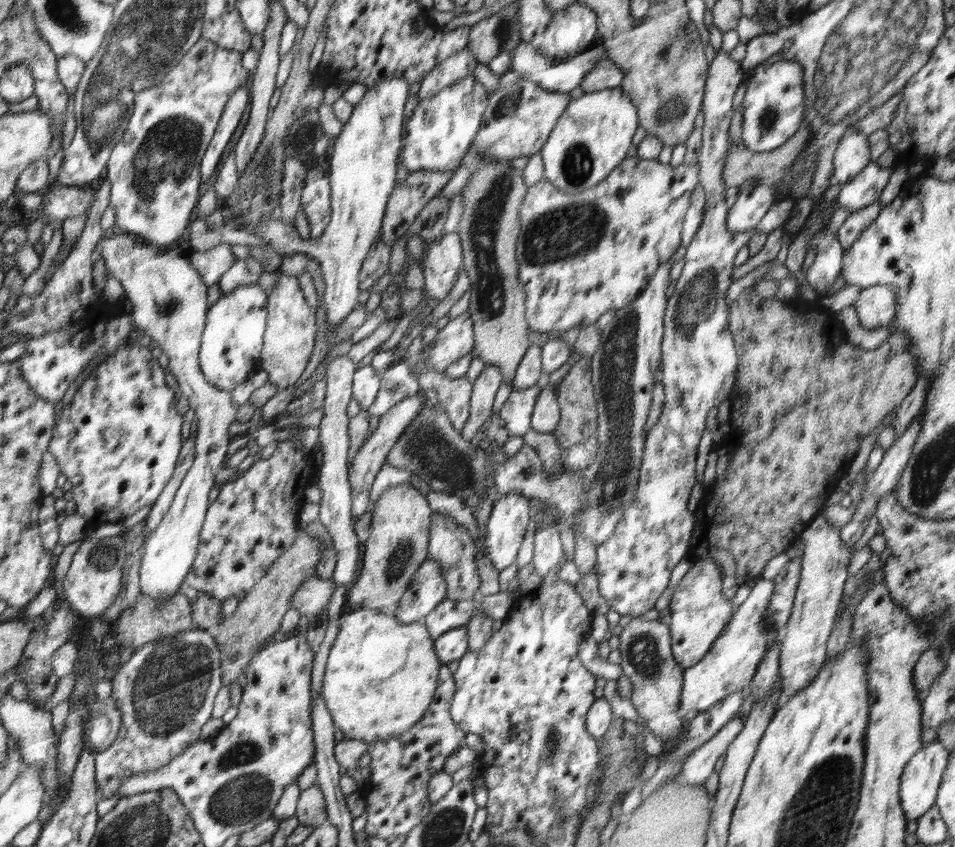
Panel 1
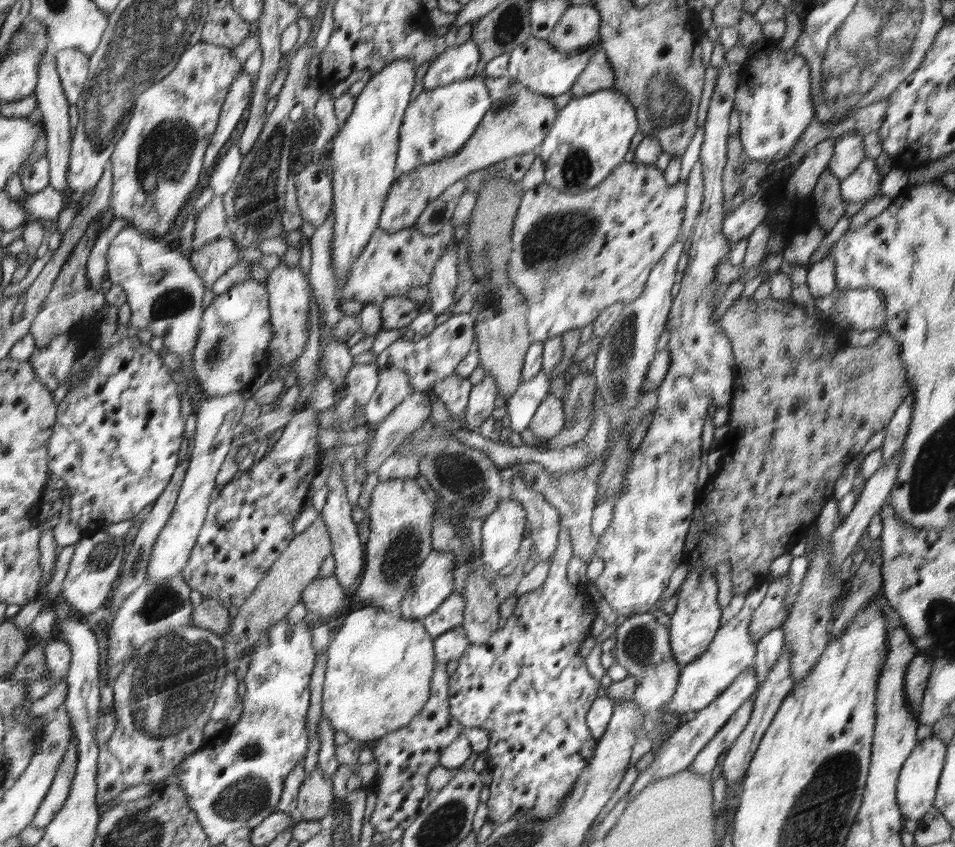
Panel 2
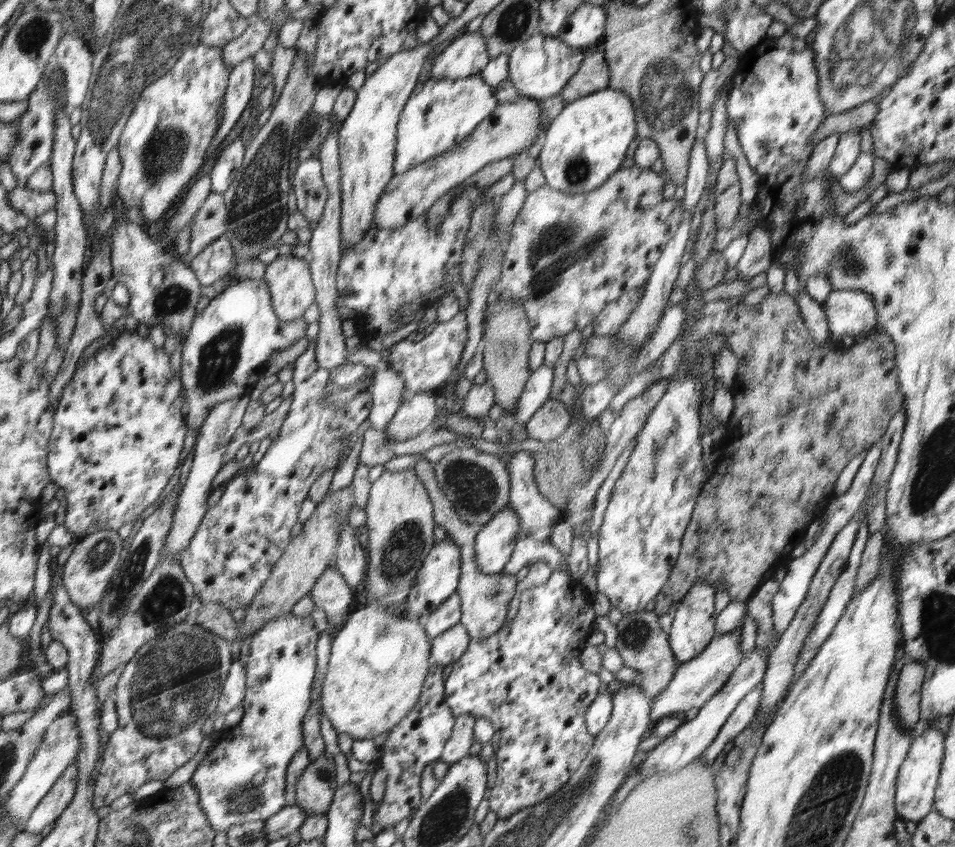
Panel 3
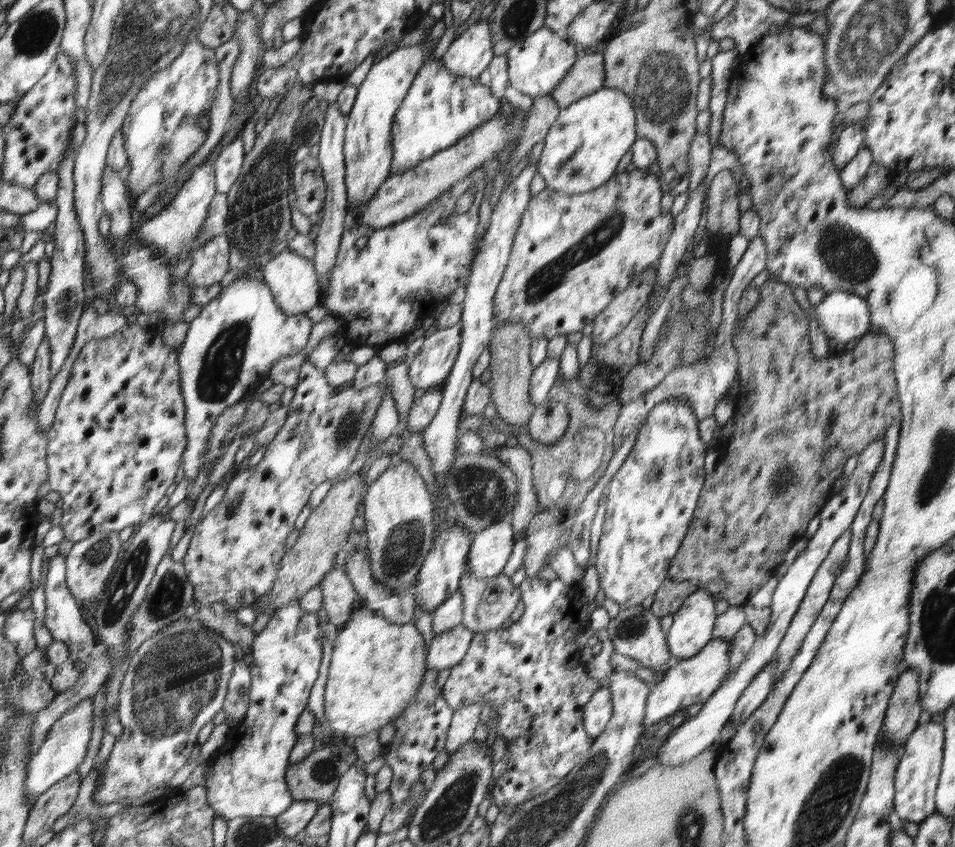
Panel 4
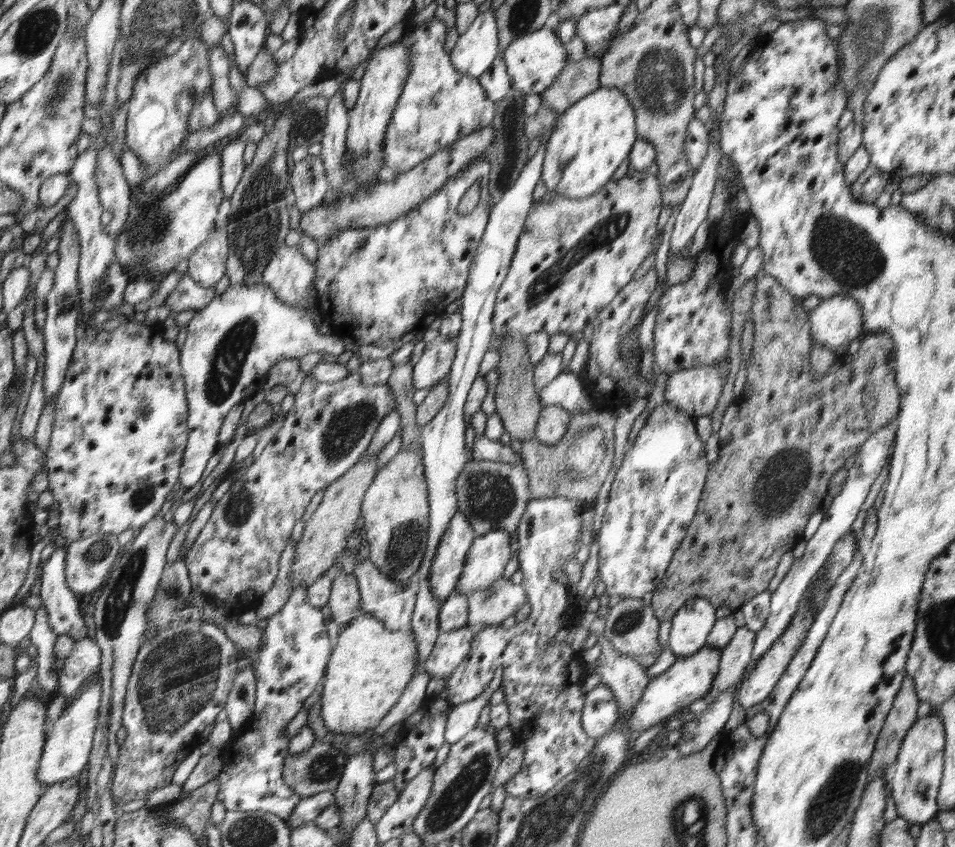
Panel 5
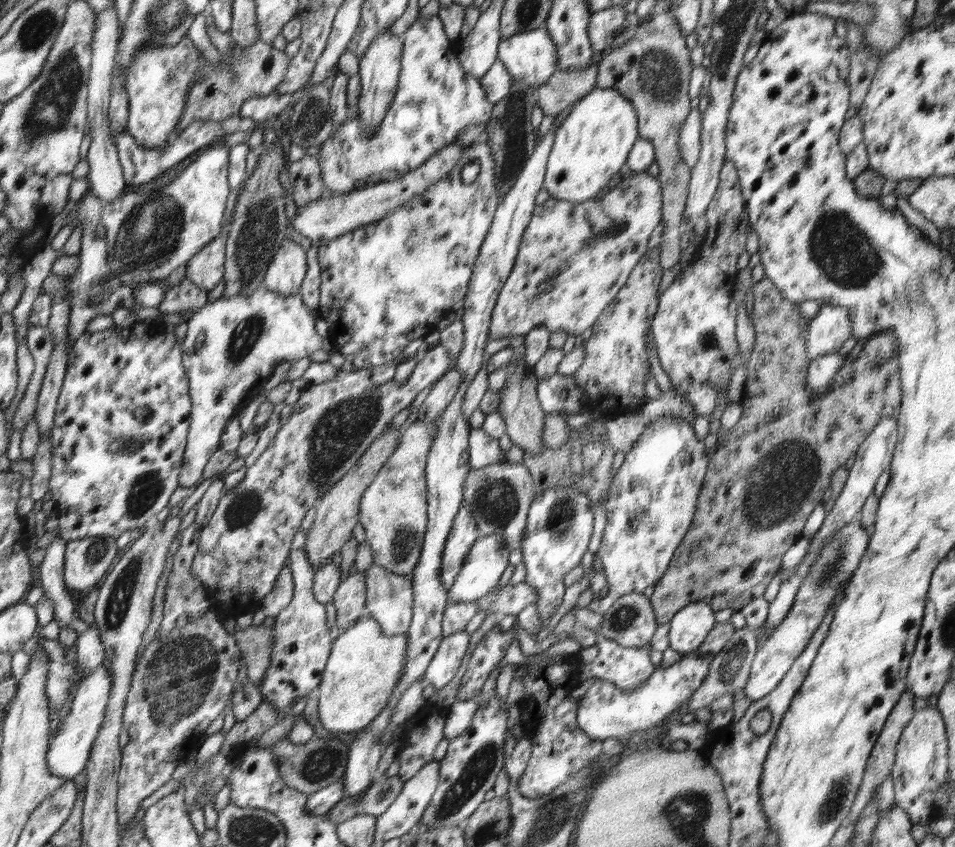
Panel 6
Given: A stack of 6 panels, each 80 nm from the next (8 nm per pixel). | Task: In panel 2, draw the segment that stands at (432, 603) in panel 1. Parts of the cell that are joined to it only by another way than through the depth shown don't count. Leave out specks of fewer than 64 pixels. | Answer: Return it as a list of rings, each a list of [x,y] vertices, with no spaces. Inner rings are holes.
[[[442,551],[432,552],[431,556],[424,560],[424,565],[419,568],[414,583],[407,590],[403,604],[397,613],[404,619],[422,621],[426,616],[432,614],[455,591],[455,574],[456,560],[450,553]]]

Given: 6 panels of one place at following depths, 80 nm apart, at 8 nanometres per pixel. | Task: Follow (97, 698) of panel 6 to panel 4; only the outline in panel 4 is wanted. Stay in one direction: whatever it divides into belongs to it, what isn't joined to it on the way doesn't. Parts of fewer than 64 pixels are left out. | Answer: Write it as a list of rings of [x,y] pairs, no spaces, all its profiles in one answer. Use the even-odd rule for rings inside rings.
[[[92,696],[81,700],[74,708],[67,710],[50,727],[46,740],[29,760],[29,765],[27,766],[27,778],[23,786],[23,792],[27,794],[27,800],[35,802],[40,795],[48,791],[59,780],[76,771],[78,766],[82,764],[84,756],[88,752],[88,742],[90,742],[92,719],[94,718],[92,704]]]

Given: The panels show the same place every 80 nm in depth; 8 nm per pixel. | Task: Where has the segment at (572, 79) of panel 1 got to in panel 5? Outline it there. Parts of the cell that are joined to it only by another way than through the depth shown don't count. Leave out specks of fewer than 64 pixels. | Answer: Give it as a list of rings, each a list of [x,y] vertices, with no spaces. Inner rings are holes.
[[[552,11],[540,30],[513,40],[501,53],[507,67],[507,74],[512,80],[511,88],[520,89],[524,95],[541,95],[562,73],[562,69],[567,66],[567,52],[555,32],[559,21],[556,12]]]

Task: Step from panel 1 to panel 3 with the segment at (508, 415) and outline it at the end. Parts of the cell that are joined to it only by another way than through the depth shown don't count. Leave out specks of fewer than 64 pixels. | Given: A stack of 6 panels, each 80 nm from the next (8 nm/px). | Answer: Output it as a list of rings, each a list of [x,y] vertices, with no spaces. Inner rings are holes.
[[[543,364],[532,372],[527,380],[526,388],[520,396],[518,410],[513,416],[518,424],[523,426],[532,418],[532,415],[549,399],[552,386],[554,364]]]

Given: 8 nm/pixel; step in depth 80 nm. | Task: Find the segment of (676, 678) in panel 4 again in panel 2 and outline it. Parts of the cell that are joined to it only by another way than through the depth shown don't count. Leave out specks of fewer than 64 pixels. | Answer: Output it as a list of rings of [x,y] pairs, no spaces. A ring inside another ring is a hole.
[[[769,581],[760,584],[750,590],[742,606],[742,610],[734,616],[726,625],[722,625],[708,645],[707,651],[703,652],[697,660],[681,667],[681,674],[678,677],[678,687],[672,695],[670,702],[665,704],[664,712],[683,714],[706,708],[717,696],[726,691],[736,678],[742,676],[744,671],[753,666],[757,651],[757,643],[751,639],[749,626],[752,623],[754,611],[760,607],[769,588]]]

